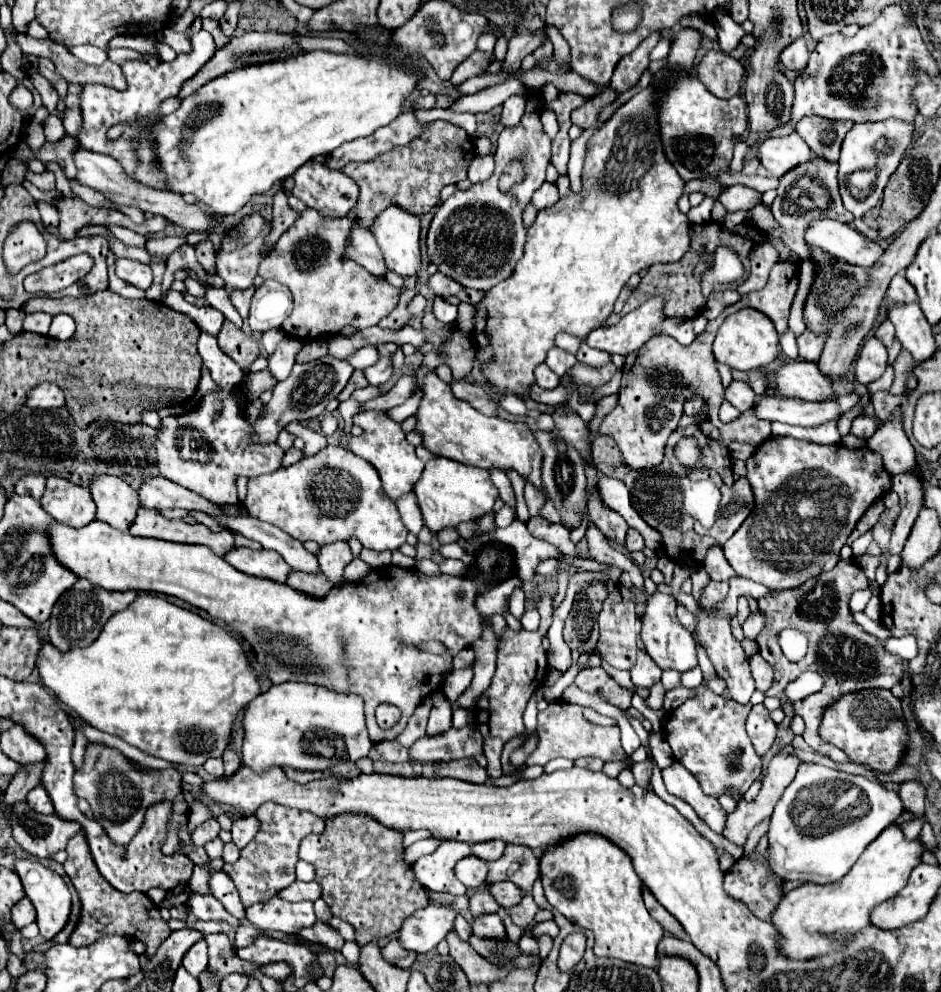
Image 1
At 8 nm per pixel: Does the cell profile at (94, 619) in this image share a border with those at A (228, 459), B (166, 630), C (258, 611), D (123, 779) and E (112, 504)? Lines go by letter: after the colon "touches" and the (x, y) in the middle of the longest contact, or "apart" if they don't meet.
A: apart
B: touches (96, 636)
C: touches (107, 589)
D: apart
E: apart

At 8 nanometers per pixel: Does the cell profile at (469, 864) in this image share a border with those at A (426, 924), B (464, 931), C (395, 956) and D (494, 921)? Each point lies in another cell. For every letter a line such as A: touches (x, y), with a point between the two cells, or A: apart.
A: apart
B: apart
C: apart
D: apart

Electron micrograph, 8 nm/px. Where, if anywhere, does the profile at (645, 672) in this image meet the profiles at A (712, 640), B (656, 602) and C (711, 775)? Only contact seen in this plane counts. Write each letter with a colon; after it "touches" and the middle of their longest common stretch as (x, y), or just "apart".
A: apart
B: touches (653, 660)
C: apart

